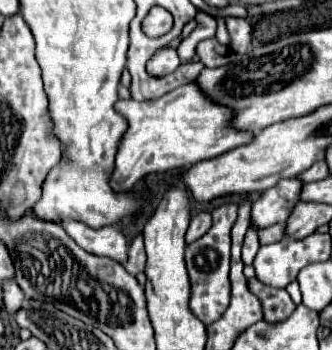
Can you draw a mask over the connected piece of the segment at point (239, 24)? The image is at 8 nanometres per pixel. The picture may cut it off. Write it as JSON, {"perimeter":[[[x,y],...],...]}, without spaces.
{"perimeter":[[[226,17],[226,27],[230,33],[230,47],[244,55],[250,49],[252,43],[252,27],[246,19],[238,19],[238,17]]]}

